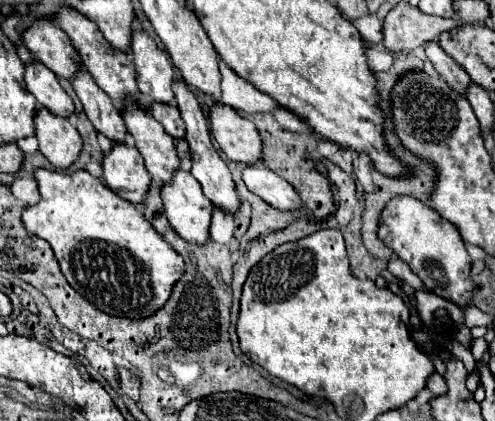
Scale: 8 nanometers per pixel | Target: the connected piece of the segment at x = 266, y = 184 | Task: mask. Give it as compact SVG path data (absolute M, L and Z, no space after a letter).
M246 166L242 172L242 180L246 182L248 190L272 204L280 210L294 210L300 208L300 198L296 190L278 174L264 166Z

